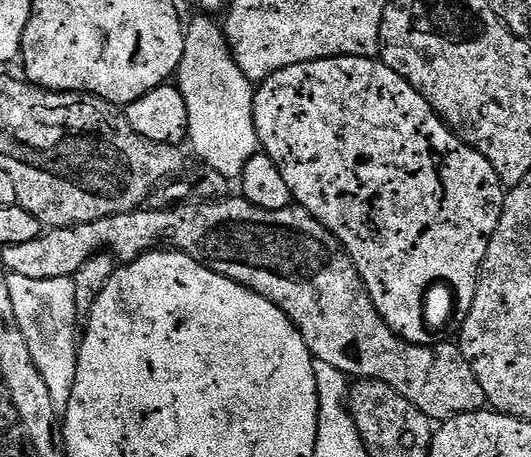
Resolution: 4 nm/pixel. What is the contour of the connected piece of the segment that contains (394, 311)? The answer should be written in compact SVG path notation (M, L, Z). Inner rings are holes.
M355 56L324 58L314 62L295 64L291 68L283 68L256 87L253 96L253 119L255 120L260 149L274 161L279 172L283 174L296 205L323 208L323 202L319 202L319 206L317 206L315 200L323 200L323 198L329 200L329 210L319 210L319 212L315 212L315 217L333 234L336 230L342 230L342 232L339 232L341 245L351 246L349 254L351 260L355 264L355 268L359 272L359 276L363 280L363 284L367 288L367 292L383 321L400 338L411 344L435 346L438 342L456 339L461 333L461 324L465 321L467 312L471 312L471 304L475 300L475 292L477 291L477 280L481 276L481 265L487 256L491 236L499 224L499 216L507 193L506 187L502 186L495 168L491 168L488 160L479 152L475 152L470 148L462 138L458 138L442 122L441 117L433 111L431 104L427 104L424 96L406 78L399 76L391 68L387 68L384 62L377 58L356 58ZM327 184L329 184L329 196L321 196L321 192L317 192L317 190L321 186L327 186ZM371 202L375 202L373 208L379 208L377 212L381 212L385 208L385 216L390 216L389 220L387 218L385 218L385 222L373 220L375 229L373 238L348 238L349 232L347 230L349 228L345 228L345 226L355 224L355 214L359 212L359 208L361 208L361 212L367 212L363 208L365 206L369 208ZM432 290L433 298L429 298L425 302L425 297Z

